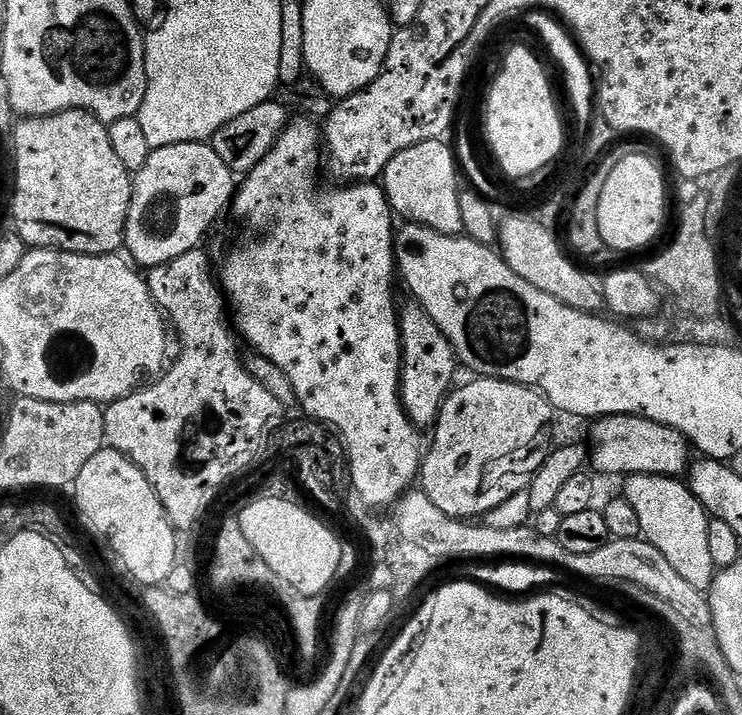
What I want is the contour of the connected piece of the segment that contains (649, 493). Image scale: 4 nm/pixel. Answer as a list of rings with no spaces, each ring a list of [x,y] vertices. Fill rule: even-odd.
[[[630,476],[623,484],[623,499],[628,500],[638,514],[640,536],[658,548],[683,581],[707,593],[718,570],[706,546],[706,526],[710,517],[702,502],[688,489],[687,483],[671,476]]]

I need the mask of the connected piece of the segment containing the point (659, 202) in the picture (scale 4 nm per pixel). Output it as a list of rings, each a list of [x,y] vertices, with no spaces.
[[[647,154],[639,156],[627,156],[622,158],[622,162],[618,162],[618,167],[610,173],[610,179],[606,182],[606,186],[602,186],[602,199],[598,202],[598,230],[602,230],[602,238],[605,245],[609,249],[613,248],[616,252],[636,252],[639,248],[644,248],[656,235],[660,232],[660,227],[664,224],[664,176],[660,173],[660,168],[651,160]]]

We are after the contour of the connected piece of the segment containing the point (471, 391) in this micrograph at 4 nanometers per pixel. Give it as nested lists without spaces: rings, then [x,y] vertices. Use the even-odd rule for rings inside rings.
[[[493,376],[472,378],[469,384],[459,388],[460,385],[449,392],[436,415],[435,425],[431,429],[432,445],[429,448],[427,445],[420,461],[418,484],[443,514],[456,520],[471,521],[473,518],[483,518],[487,512],[494,510],[494,506],[502,506],[506,498],[525,491],[531,484],[532,476],[542,462],[546,462],[554,447],[554,409],[551,402],[536,389],[509,380],[495,380]]]

